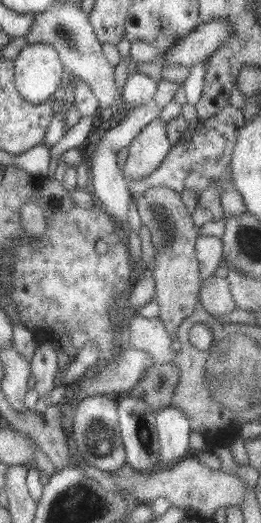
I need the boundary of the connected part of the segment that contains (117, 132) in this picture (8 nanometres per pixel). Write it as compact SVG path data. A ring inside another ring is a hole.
M165 80L158 82L158 91L152 96L152 99L148 103L144 103L143 106L136 106L127 112L127 116L120 118L117 126L107 130L104 136L98 141L93 141L87 146L87 154L91 158L92 167L90 167L90 183L92 183L92 195L95 197L95 201L99 207L110 214L112 221L125 224L127 226L128 219L128 203L131 197L131 191L129 190L129 181L124 177L123 169L117 162L117 153L124 148L127 148L131 141L140 133L140 130L150 123L150 120L156 119L158 114L166 107L167 103L174 100L174 94L183 85L170 83Z

